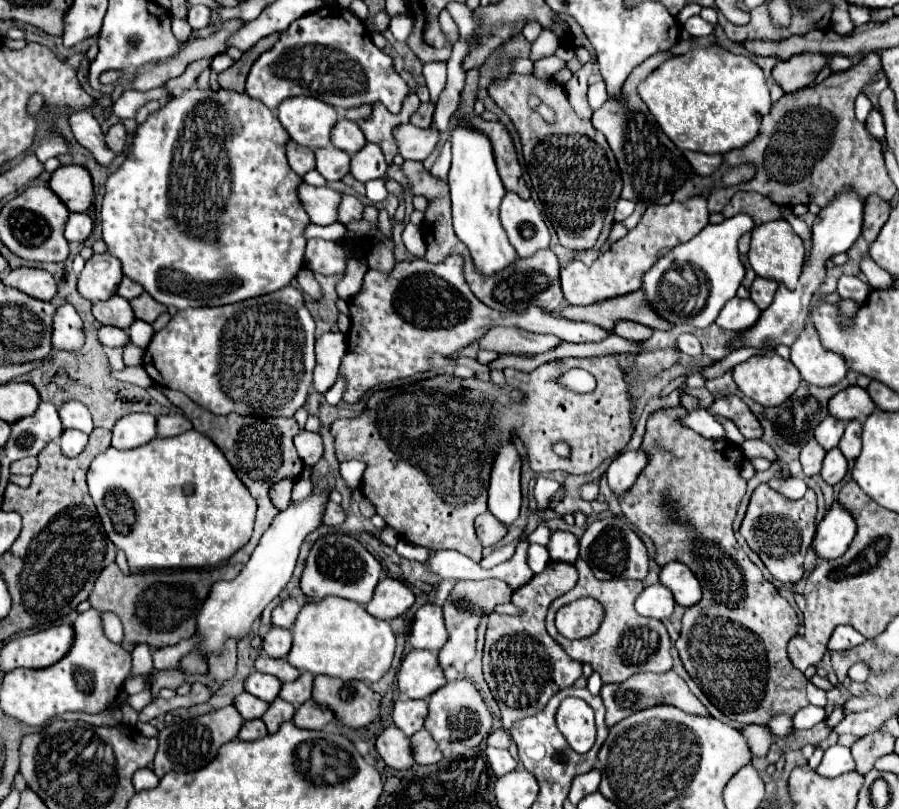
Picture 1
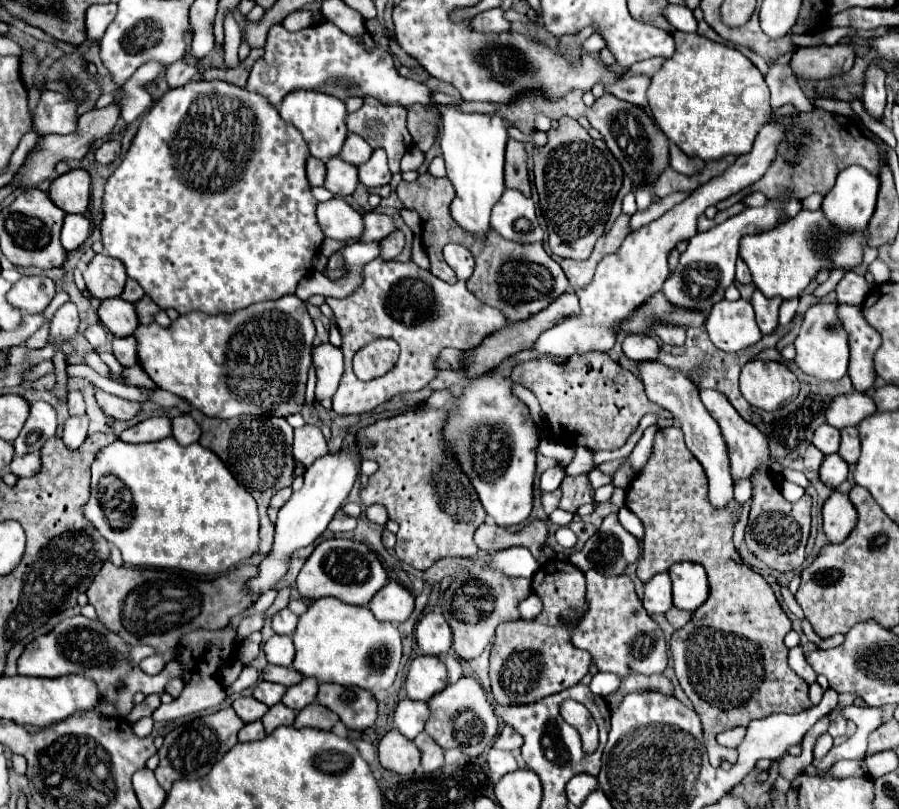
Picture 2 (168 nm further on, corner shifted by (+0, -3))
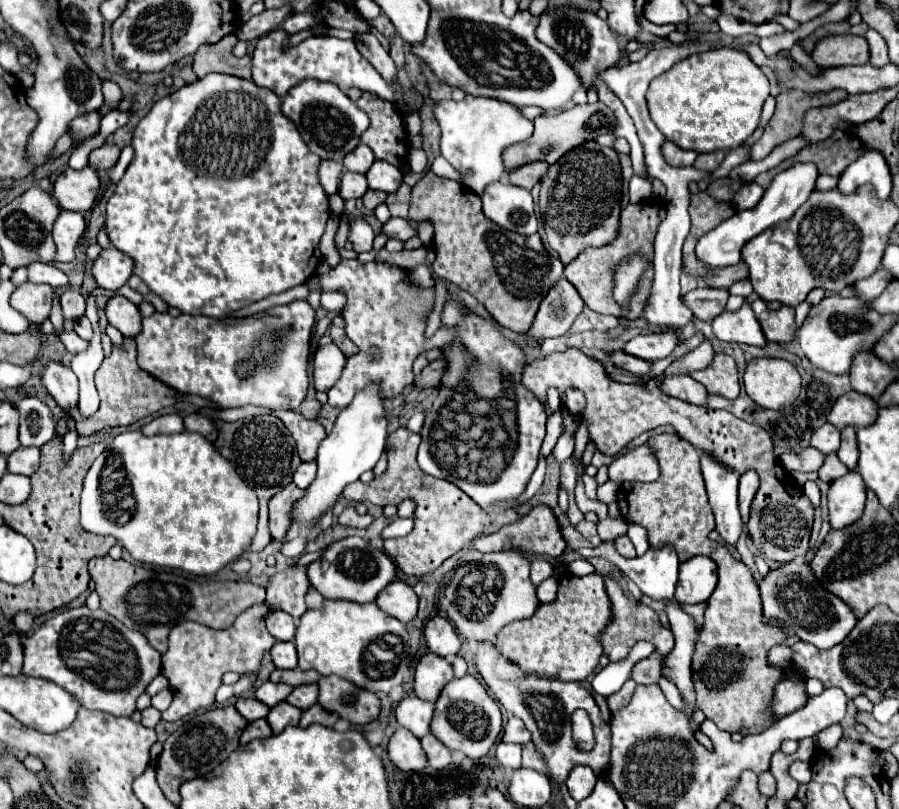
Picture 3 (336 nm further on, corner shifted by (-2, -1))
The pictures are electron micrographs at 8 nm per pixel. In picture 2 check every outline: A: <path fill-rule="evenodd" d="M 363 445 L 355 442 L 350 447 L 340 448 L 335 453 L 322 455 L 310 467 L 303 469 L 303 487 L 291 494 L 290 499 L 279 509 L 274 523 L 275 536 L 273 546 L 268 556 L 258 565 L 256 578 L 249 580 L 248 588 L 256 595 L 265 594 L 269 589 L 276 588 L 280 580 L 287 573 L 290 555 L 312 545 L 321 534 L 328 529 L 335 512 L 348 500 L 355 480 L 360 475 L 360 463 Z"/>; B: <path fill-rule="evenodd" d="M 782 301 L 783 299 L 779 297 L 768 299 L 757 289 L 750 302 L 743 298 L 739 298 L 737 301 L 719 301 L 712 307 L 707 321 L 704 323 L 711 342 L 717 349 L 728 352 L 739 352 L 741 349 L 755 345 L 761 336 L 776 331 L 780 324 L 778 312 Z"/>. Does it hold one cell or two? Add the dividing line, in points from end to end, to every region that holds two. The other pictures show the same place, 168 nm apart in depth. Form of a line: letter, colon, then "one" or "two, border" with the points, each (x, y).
A: one
B: two, border (751, 302), (755, 322), (762, 335)

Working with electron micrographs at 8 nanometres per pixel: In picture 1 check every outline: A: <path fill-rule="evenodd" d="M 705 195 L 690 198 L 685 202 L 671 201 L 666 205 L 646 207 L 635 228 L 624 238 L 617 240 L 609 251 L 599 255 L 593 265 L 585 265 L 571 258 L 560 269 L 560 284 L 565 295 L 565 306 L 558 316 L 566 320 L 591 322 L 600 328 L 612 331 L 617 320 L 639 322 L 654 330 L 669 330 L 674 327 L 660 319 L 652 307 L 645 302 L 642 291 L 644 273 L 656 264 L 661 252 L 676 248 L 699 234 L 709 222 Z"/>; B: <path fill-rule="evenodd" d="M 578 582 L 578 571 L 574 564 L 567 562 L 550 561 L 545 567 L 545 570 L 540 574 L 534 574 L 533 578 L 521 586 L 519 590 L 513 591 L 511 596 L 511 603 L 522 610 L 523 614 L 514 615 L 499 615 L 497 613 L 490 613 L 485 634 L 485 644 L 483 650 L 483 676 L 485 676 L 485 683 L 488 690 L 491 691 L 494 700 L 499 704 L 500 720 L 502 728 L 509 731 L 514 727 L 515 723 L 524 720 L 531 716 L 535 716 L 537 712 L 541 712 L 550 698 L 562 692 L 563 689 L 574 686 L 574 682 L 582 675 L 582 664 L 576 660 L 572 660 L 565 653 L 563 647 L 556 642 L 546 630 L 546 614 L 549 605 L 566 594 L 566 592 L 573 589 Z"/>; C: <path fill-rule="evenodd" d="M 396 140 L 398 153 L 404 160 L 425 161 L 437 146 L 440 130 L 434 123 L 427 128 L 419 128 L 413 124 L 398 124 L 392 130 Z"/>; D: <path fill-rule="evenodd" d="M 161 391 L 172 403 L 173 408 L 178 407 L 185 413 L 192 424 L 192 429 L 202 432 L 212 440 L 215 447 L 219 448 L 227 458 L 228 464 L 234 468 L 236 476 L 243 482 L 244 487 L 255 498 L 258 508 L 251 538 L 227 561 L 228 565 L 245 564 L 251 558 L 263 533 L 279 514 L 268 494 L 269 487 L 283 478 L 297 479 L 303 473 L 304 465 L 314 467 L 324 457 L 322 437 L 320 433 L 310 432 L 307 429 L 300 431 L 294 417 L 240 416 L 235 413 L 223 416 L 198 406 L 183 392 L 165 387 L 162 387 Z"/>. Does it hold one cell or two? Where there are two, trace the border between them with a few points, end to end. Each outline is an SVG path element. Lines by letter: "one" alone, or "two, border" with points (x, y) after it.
A: two, border (641, 289), (635, 289), (628, 293), (614, 295), (588, 304), (565, 304)
B: one
C: one
D: two, border (299, 430), (294, 436), (293, 444), (297, 455), (304, 464)

